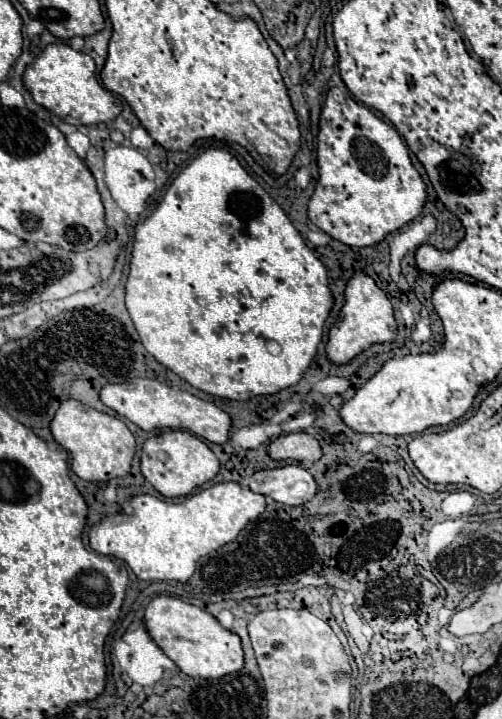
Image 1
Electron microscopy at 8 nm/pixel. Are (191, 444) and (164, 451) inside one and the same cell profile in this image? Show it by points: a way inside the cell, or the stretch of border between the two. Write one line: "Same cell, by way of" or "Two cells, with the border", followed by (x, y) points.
Same cell, by way of (176, 446)

